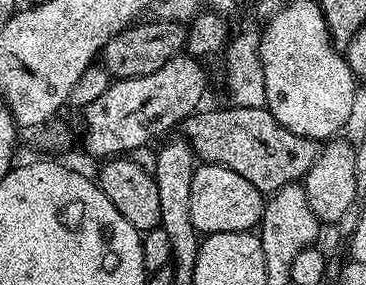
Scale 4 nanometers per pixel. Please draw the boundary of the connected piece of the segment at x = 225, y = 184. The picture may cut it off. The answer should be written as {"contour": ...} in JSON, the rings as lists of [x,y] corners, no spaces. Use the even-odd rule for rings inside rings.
{"contour":[[[200,164],[190,180],[190,220],[200,236],[218,232],[255,231],[264,214],[265,201],[265,195],[254,188],[250,180],[238,176],[238,172],[230,172],[230,168]]]}

